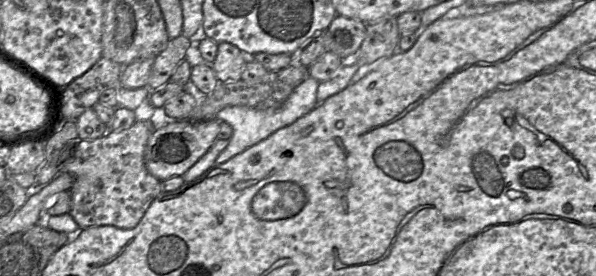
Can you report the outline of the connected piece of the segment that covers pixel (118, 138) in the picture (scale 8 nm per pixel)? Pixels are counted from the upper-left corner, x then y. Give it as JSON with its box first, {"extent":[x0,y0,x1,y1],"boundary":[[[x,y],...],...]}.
{"extent":[60,116,162,229],"boundary":[[[158,116],[149,120],[136,121],[131,127],[121,131],[108,131],[94,140],[79,140],[69,156],[60,166],[60,172],[72,175],[74,182],[70,189],[71,209],[69,214],[80,228],[112,225],[122,229],[132,229],[140,222],[149,206],[162,192],[161,181],[146,168],[144,155],[147,143],[158,129]]]}

